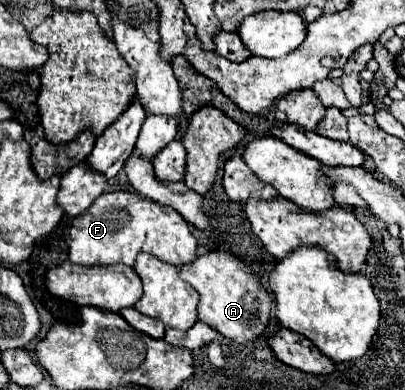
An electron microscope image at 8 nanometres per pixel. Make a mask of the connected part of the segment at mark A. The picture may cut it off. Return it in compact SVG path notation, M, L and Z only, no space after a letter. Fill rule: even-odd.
M206 252L194 262L182 266L182 280L200 292L198 320L218 330L224 338L248 346L264 334L270 324L272 300L262 282L252 274L250 266L228 252Z

